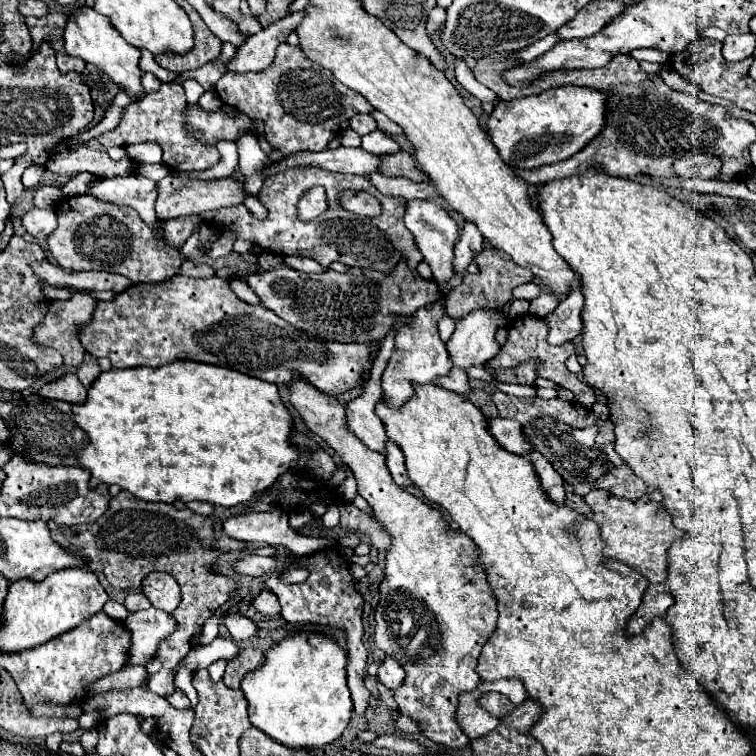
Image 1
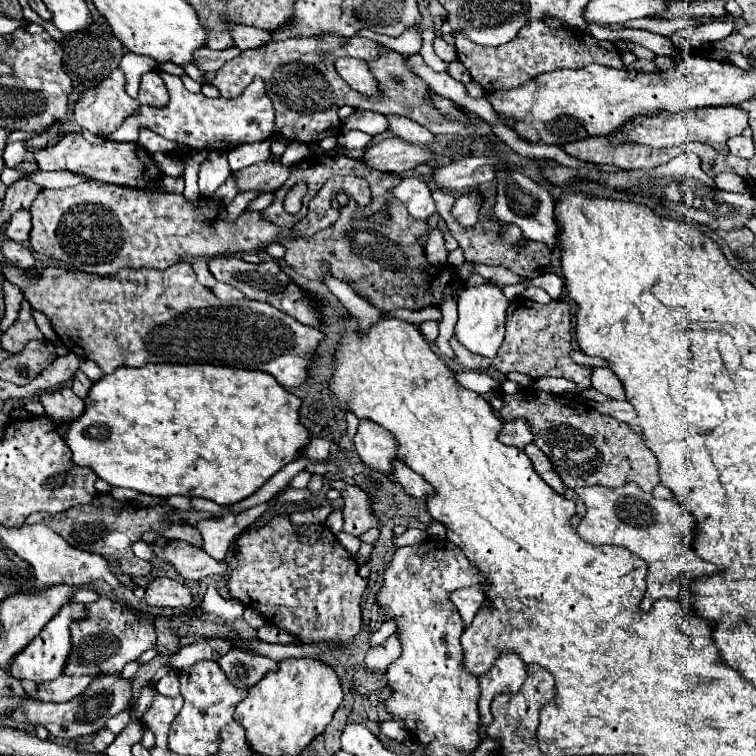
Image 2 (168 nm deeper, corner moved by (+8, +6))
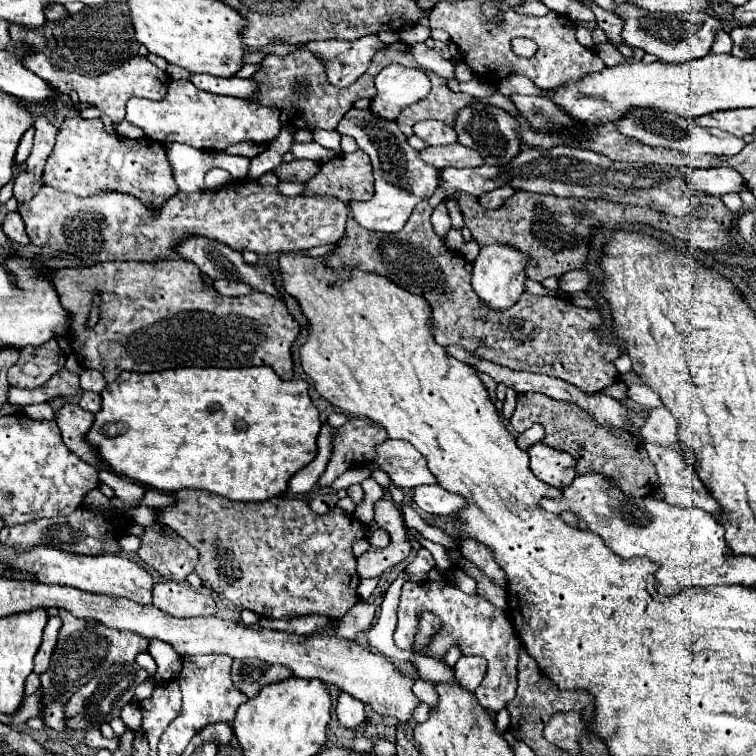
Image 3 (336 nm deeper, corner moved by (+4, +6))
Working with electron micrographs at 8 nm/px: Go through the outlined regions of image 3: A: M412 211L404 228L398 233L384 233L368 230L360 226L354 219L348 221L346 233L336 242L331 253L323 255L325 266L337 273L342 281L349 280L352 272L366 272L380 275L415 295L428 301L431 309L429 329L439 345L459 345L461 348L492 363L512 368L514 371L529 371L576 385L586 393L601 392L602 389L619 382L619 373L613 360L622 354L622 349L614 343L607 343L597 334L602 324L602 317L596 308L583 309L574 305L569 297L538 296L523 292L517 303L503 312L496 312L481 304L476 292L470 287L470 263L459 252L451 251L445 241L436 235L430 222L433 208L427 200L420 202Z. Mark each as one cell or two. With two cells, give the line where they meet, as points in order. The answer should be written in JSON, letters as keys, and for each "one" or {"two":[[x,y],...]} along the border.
{"A":"one"}

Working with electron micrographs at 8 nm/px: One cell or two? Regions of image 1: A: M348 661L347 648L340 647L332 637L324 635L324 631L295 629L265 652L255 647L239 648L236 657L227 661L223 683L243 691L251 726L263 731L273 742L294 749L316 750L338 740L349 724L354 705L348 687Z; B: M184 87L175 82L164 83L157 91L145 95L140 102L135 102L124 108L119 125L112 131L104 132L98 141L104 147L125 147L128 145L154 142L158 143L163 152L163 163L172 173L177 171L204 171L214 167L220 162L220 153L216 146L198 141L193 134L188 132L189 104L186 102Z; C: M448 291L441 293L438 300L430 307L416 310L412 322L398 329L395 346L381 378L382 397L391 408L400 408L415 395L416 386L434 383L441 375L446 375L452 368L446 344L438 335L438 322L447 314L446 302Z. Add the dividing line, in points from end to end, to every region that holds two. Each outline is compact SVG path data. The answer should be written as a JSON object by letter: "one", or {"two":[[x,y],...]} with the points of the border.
{"A":{"two":[[264,652],[262,664],[250,670],[241,679],[239,687]]},"B":"one","C":"one"}

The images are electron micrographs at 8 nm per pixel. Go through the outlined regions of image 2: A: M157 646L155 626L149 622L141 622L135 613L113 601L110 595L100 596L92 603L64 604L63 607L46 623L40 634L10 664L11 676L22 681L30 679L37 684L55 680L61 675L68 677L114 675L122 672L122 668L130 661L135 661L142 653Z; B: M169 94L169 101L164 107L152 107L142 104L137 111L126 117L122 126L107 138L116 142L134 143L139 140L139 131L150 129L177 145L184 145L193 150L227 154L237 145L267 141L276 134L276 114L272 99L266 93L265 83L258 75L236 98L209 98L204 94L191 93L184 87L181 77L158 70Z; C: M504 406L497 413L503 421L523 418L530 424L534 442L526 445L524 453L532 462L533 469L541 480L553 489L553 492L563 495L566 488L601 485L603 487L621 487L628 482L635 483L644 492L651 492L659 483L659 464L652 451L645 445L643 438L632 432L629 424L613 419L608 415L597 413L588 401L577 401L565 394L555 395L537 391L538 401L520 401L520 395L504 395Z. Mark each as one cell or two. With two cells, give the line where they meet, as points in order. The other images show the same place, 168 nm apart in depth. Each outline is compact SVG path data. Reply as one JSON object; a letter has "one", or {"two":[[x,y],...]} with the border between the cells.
{"A":{"two":[[85,605],[84,615],[75,620],[70,626],[70,651],[67,654],[63,673]]},"B":"one","C":{"two":[[533,443],[545,454],[566,487]]}}

